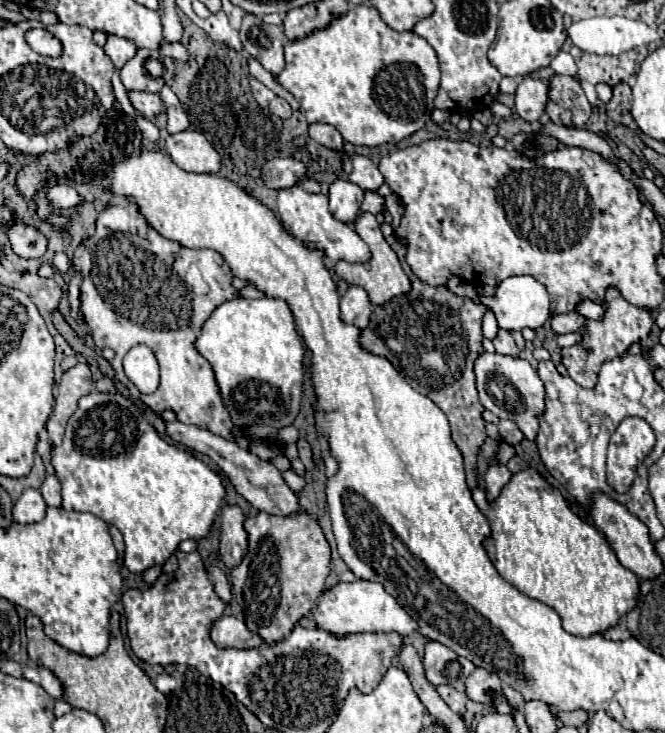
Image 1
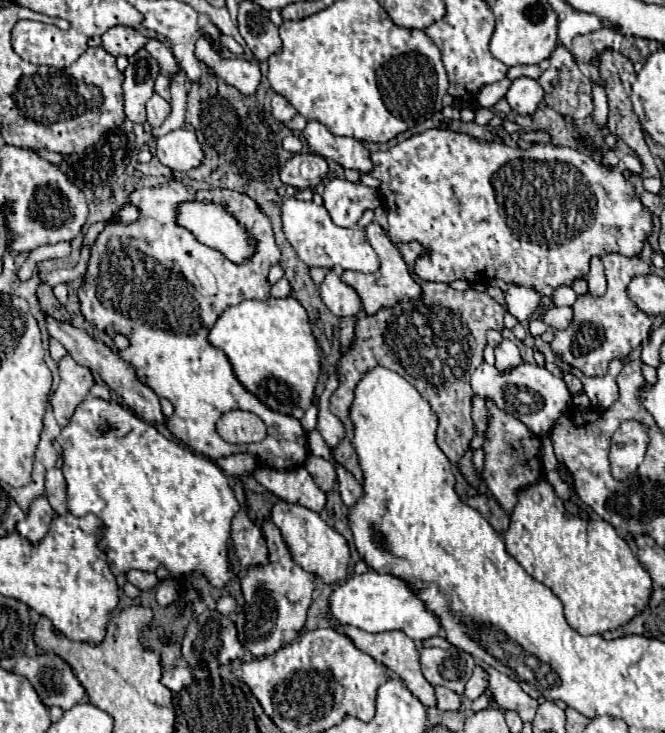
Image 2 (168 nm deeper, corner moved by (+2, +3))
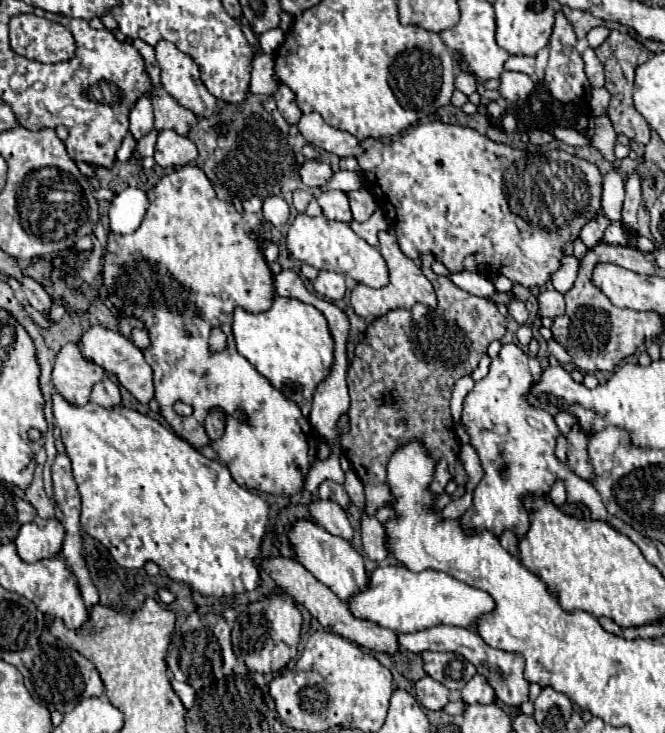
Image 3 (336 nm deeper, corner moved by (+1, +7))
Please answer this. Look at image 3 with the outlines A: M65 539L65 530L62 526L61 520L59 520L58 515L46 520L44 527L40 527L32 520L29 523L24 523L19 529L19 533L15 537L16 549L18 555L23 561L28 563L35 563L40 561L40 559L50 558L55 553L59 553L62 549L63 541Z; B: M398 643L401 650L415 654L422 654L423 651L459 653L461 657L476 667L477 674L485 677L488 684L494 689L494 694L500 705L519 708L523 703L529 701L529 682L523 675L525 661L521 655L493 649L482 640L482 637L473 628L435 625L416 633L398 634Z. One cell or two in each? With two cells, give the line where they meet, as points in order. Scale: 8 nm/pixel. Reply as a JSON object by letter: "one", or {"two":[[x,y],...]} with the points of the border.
{"A":"one","B":"one"}

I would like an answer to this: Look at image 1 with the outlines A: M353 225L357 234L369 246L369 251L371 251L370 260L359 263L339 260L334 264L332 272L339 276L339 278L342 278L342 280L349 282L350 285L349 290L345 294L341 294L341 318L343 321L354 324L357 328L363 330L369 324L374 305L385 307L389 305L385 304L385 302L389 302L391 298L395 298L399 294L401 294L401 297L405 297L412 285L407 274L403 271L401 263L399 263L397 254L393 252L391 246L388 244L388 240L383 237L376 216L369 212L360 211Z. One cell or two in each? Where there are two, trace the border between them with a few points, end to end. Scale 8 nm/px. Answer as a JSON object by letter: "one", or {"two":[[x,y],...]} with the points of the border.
{"A":{"two":[[350,285],[360,286],[374,304]]}}

